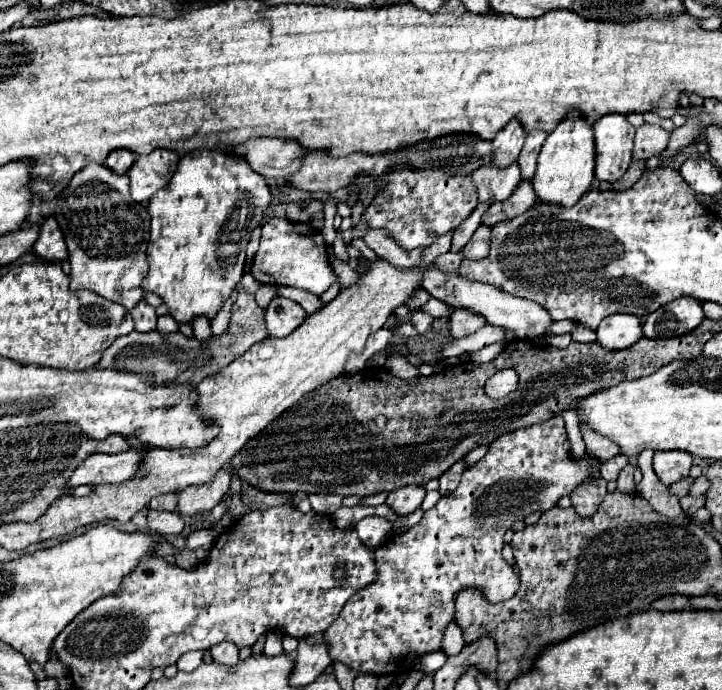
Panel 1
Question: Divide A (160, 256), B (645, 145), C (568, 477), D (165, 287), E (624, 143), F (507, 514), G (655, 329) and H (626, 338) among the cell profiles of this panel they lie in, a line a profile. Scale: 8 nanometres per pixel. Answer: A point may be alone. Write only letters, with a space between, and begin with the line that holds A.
A D
B
C F
E
G
H

